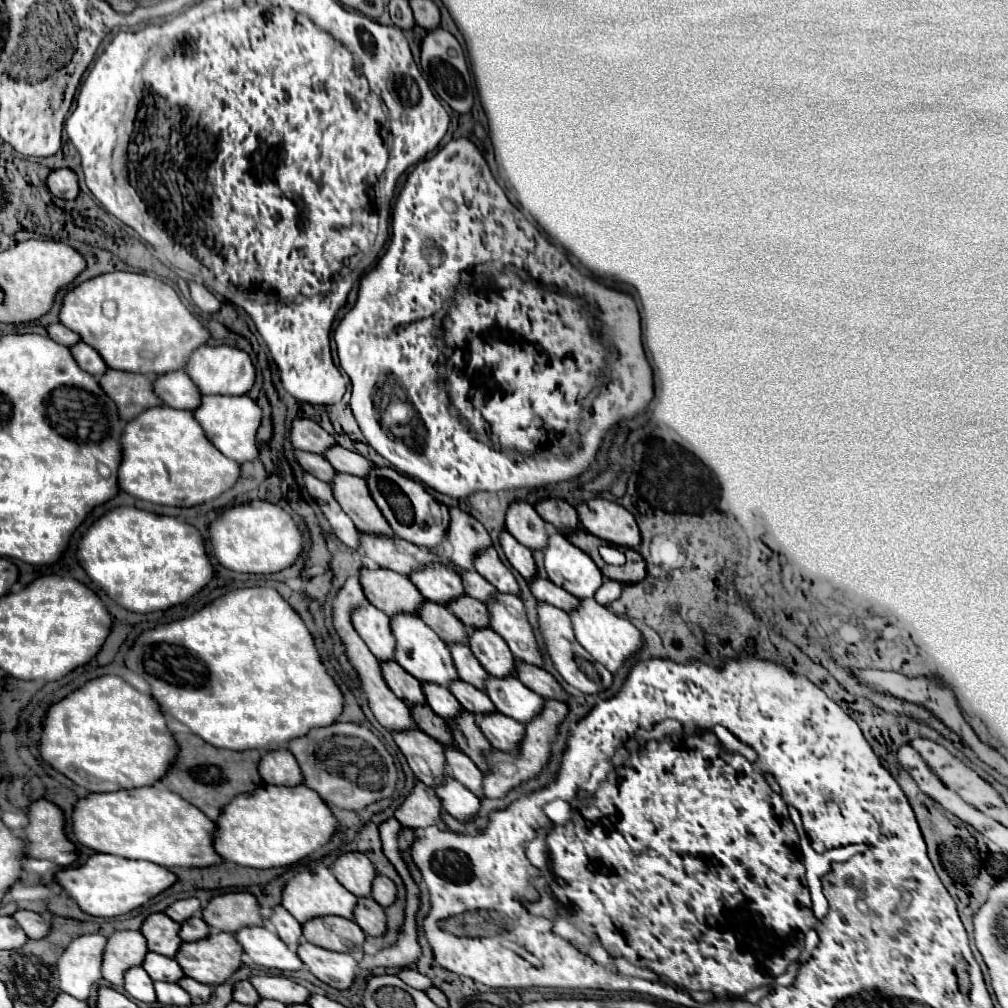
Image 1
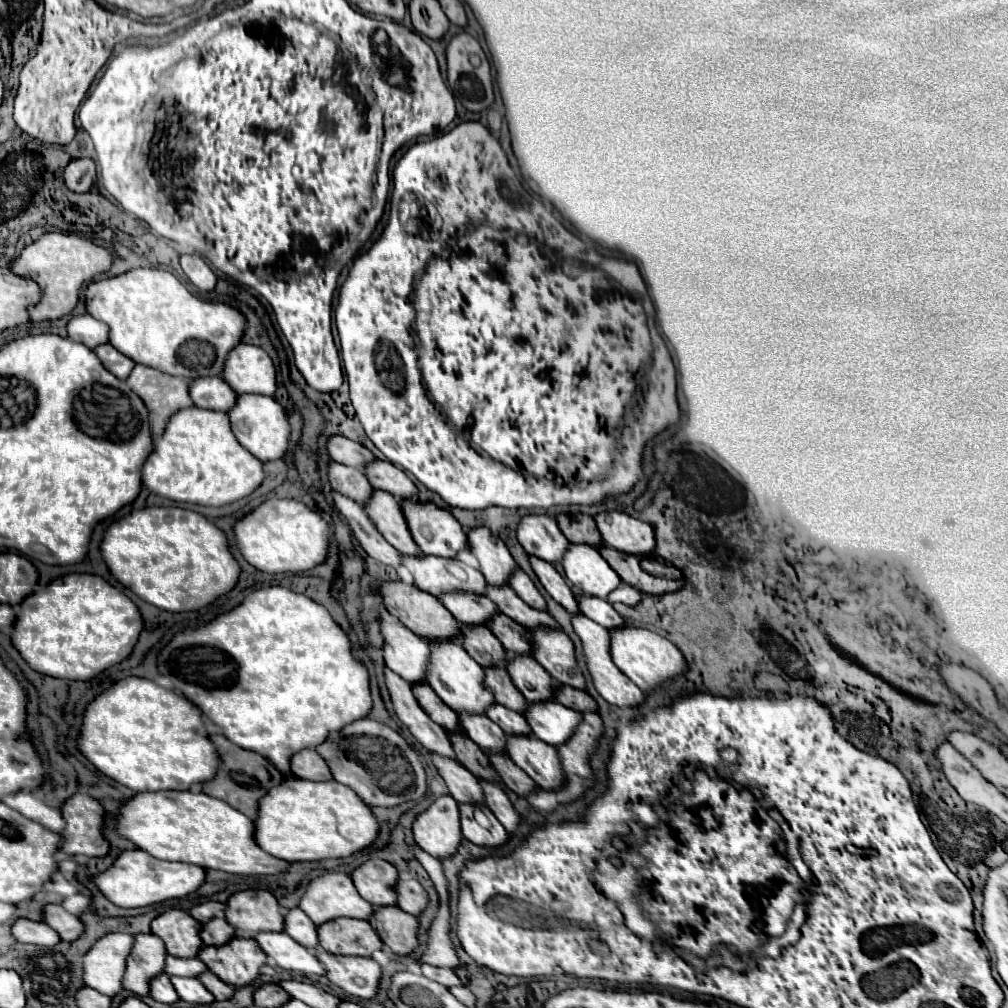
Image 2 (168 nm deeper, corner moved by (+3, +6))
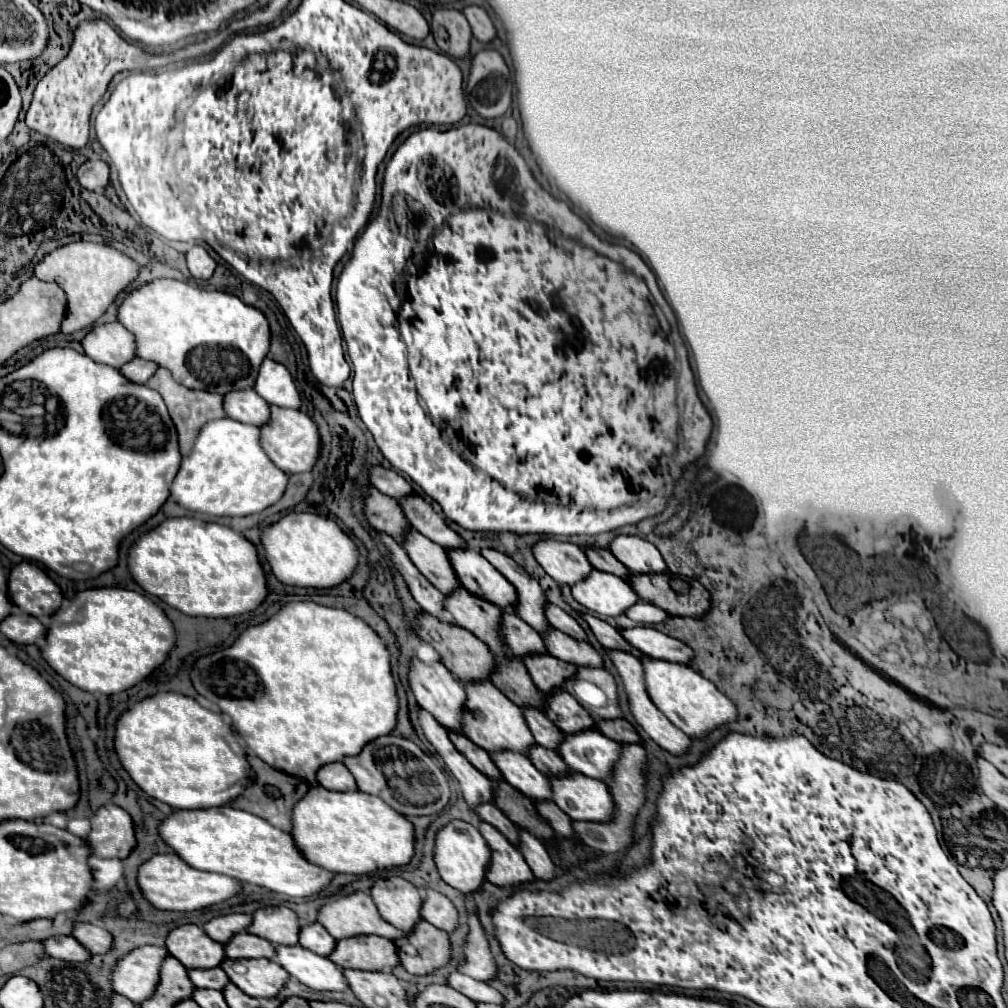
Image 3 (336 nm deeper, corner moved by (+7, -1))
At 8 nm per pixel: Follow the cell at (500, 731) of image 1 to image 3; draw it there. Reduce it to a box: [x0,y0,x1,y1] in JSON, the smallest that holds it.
[550,772,616,822]

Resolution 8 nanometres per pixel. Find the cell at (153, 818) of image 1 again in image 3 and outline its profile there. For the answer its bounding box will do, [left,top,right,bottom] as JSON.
[160,806,334,898]

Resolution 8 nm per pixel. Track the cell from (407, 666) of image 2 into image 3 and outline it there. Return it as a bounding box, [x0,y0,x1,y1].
[410,658,466,734]

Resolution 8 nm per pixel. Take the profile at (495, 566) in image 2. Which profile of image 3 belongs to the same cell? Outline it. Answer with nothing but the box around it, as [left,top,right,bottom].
[480,548,552,634]

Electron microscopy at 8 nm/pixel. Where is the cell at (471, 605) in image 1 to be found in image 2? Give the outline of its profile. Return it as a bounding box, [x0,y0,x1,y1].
[490,615,530,655]

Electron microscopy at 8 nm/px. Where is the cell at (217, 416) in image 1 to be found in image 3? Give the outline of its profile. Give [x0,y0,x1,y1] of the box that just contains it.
[262,406,320,474]

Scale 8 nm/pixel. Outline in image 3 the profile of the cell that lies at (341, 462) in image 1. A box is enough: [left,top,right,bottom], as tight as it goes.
[402,496,466,550]

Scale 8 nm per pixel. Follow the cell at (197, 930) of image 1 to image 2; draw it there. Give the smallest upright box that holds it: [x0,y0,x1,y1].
[198,919,234,945]

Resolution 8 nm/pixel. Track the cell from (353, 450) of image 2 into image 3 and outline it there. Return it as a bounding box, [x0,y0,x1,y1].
[370,466,414,502]

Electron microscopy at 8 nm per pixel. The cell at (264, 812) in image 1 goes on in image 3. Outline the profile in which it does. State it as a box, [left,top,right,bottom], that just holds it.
[292,786,416,874]

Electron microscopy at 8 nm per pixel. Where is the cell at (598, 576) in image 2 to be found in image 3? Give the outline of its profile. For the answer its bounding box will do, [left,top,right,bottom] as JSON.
[572,570,640,618]

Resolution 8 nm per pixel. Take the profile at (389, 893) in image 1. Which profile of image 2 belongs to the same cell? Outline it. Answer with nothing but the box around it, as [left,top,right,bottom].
[396,879,428,915]

